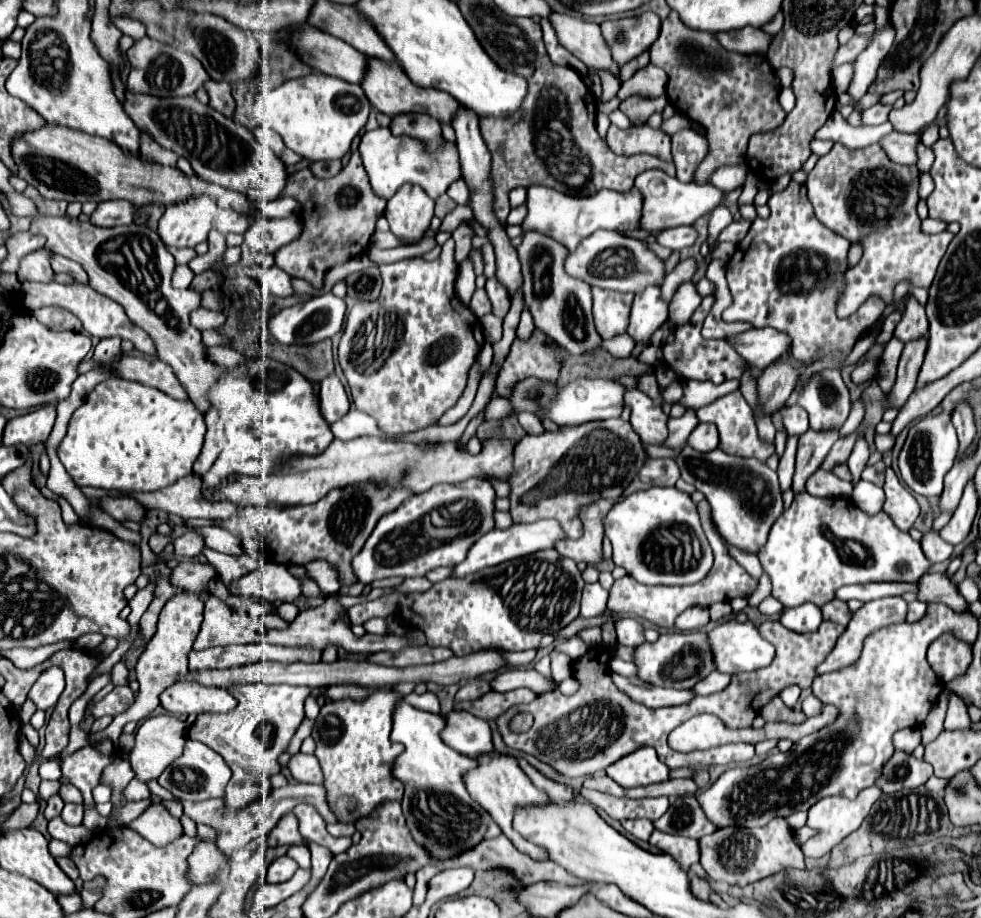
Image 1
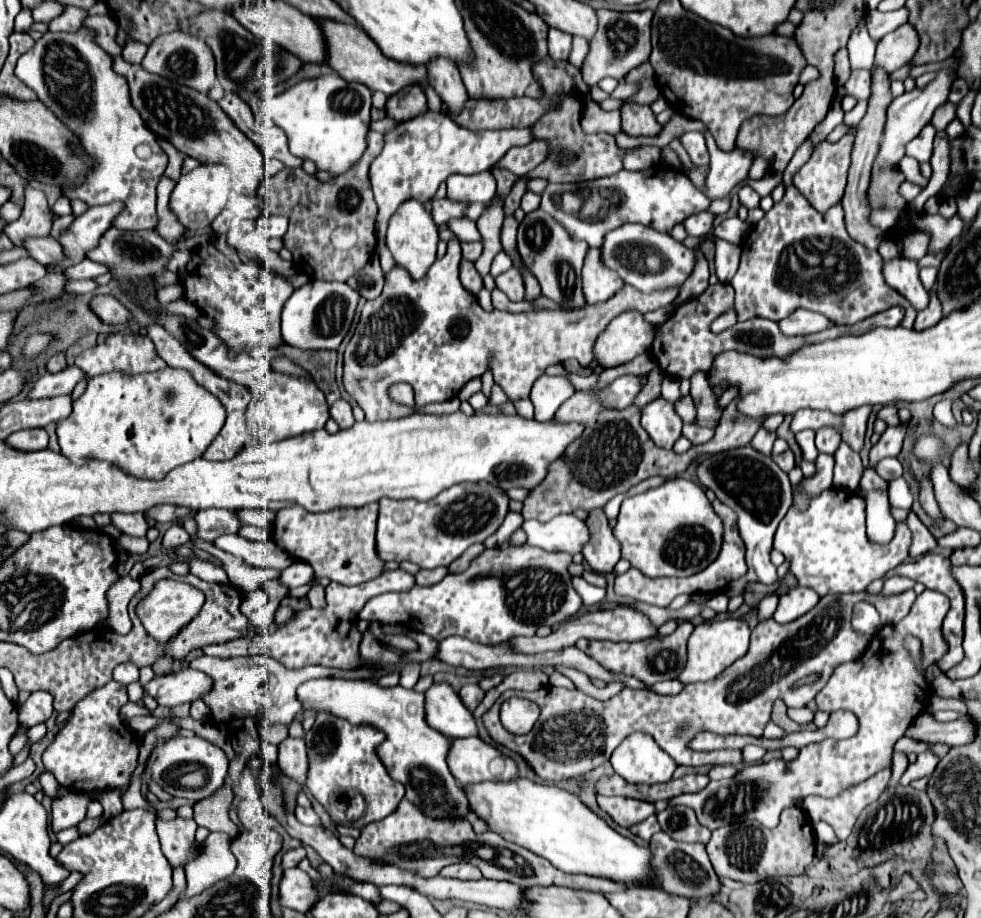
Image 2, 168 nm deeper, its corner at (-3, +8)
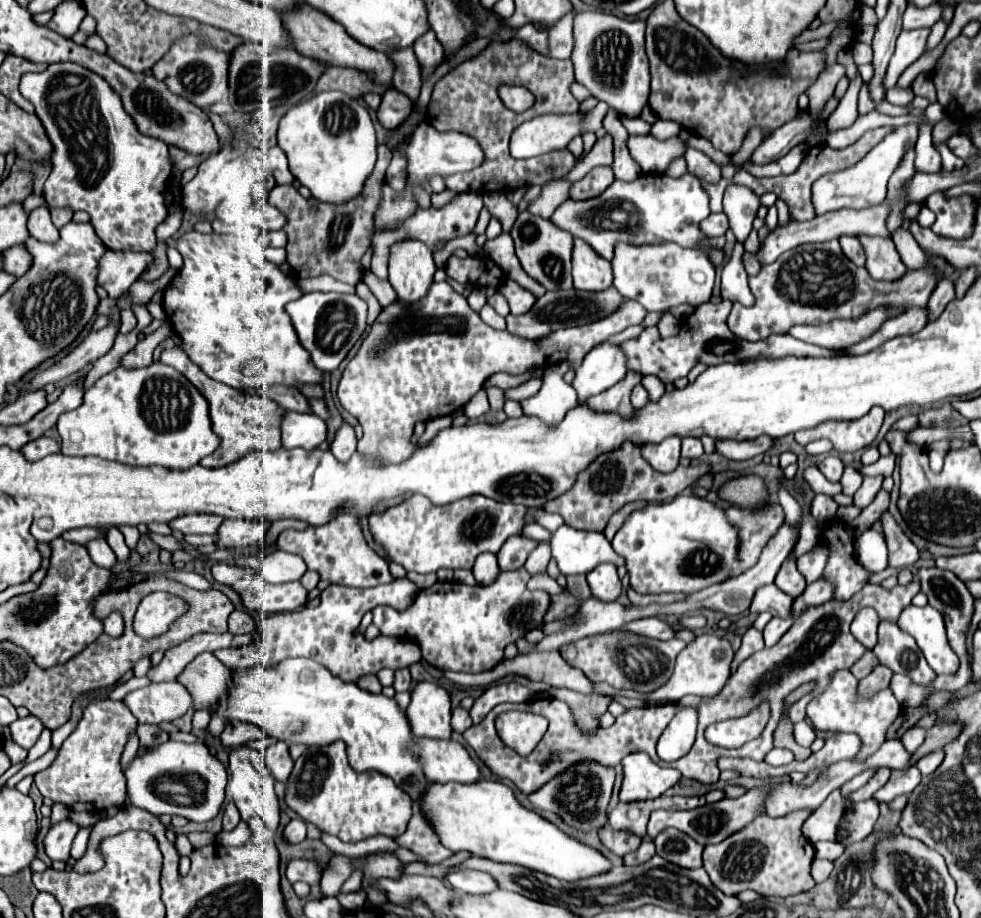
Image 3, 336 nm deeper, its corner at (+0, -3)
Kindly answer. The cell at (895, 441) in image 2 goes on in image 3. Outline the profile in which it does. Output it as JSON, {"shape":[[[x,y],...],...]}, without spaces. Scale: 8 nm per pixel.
{"shape":[[[868,476],[868,478],[864,478],[862,486],[854,494],[854,504],[862,506],[862,508],[868,506],[876,498],[876,494],[878,494],[878,490],[882,486],[882,480],[884,480],[882,476]]]}

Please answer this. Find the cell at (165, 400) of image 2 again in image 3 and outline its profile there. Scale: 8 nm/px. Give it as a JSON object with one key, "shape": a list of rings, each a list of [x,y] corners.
{"shape":[[[154,362],[146,368],[126,370],[116,368],[104,374],[84,394],[82,406],[66,412],[56,424],[62,438],[62,454],[68,456],[100,456],[106,460],[124,462],[126,466],[162,466],[168,470],[188,470],[204,456],[212,454],[220,442],[210,426],[210,410],[206,398],[172,366]]]}

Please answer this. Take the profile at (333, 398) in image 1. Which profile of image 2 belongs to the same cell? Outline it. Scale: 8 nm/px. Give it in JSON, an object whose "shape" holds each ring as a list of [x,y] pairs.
{"shape":[[[339,399],[333,407],[331,407],[331,419],[335,419],[335,423],[339,425],[339,429],[349,429],[355,423],[355,417],[351,413],[351,405],[343,399]]]}

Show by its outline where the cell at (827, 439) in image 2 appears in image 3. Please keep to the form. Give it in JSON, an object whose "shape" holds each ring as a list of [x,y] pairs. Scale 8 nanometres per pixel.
{"shape":[[[826,456],[826,458],[818,464],[818,468],[820,468],[820,472],[822,472],[828,480],[838,482],[838,480],[840,480],[840,476],[842,476],[844,464],[842,464],[842,460],[840,460],[840,458],[836,458],[836,456]]]}

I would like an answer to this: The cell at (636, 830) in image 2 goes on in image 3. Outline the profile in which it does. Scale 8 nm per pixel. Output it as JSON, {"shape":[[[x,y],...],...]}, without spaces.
{"shape":[[[642,840],[640,848],[638,848],[636,852],[632,852],[632,854],[626,854],[626,856],[624,856],[624,862],[626,862],[628,866],[636,866],[636,864],[642,864],[642,862],[650,860],[654,854],[656,854],[654,842],[652,842],[652,840]]]}

